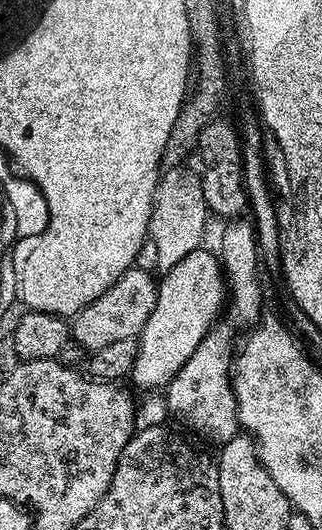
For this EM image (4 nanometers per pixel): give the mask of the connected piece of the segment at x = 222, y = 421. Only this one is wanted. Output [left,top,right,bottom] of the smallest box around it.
[165,217,264,445]

